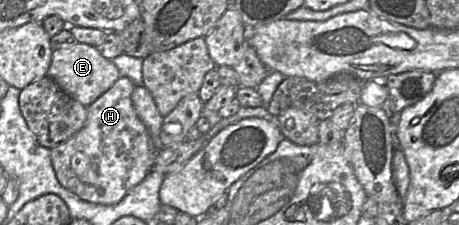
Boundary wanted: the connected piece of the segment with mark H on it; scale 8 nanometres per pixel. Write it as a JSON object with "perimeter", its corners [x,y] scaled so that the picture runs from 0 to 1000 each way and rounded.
{"perimeter":[[[261,338],[190,476],[183,560],[153,618],[107,667],[126,809],[176,889],[253,907],[333,751],[340,662],[290,476],[285,422],[292,391],[281,347]]]}

